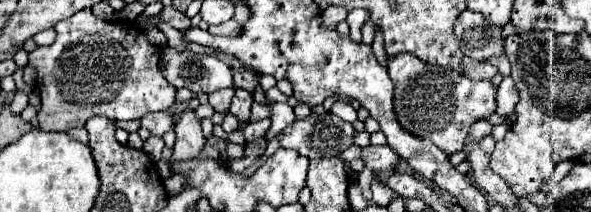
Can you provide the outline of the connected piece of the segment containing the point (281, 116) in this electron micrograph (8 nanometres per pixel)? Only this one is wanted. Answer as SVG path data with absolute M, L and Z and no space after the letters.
M265 101L264 104L269 105L269 110L271 110L271 130L265 134L266 141L269 141L271 136L279 134L283 128L287 128L295 122L295 114L293 114L293 108L289 104L283 104L283 102L270 104Z

